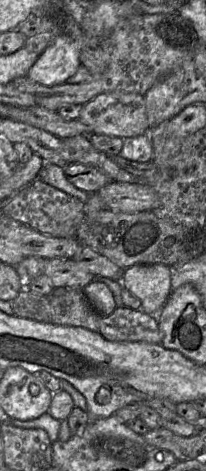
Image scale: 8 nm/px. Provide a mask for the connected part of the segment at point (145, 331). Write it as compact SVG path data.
M125 306L117 307L110 315L100 318L98 333L117 342L161 344L163 338L156 319L141 309Z

